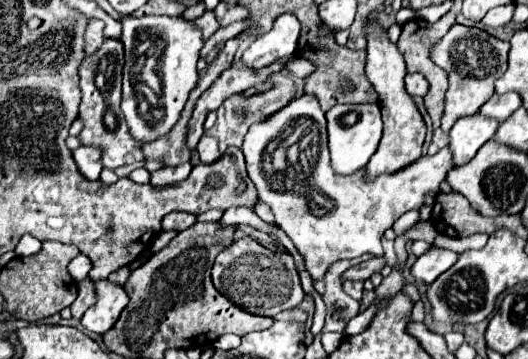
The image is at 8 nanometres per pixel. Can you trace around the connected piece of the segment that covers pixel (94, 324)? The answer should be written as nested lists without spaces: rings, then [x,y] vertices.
[[[97,281],[95,289],[97,289],[97,303],[85,311],[85,315],[81,317],[81,325],[87,331],[103,335],[115,325],[121,311],[125,309],[127,293],[123,287],[109,281]]]

